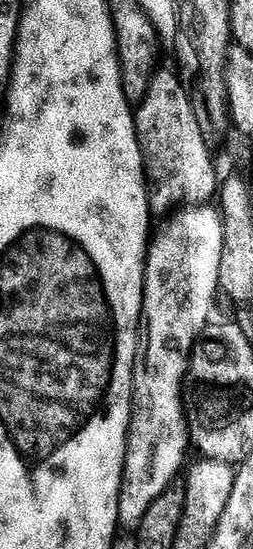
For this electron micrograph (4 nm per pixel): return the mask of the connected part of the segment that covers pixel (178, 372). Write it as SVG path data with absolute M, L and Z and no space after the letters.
M191 207L187 213L178 212L173 222L162 231L161 235L152 240L145 258L145 307L143 310L143 356L133 367L133 387L131 390L131 416L129 419L129 435L125 446L125 468L121 478L121 494L117 497L116 520L121 521L130 527L136 527L147 513L155 499L163 495L165 489L172 486L178 480L177 472L181 469L181 464L185 461L185 452L190 452L191 442L189 439L189 426L185 423L185 406L183 404L183 386L185 375L189 372L189 355L193 351L193 346L197 344L197 338L205 332L210 324L209 312L213 309L213 300L219 297L219 263L223 255L223 223L220 212L211 207Z

